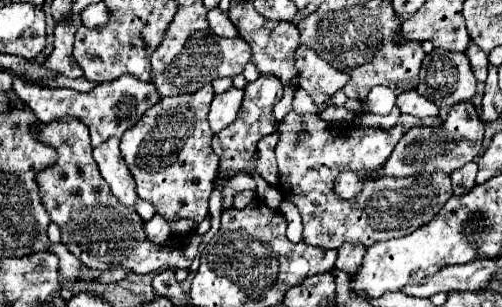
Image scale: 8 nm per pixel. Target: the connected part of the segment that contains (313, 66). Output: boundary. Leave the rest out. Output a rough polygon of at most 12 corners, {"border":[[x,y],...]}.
{"border":[[304,46],[296,52],[300,88],[316,104],[348,82],[346,72]]}

